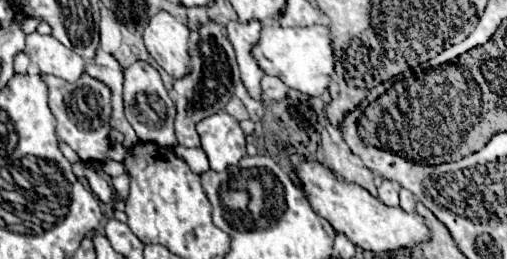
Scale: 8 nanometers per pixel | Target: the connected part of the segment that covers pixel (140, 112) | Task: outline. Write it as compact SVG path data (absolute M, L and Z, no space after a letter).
M137 60L133 66L129 66L125 70L123 98L125 98L125 116L127 116L129 124L133 126L135 134L141 142L161 144L163 148L175 148L177 146L177 138L175 138L175 130L173 130L175 104L169 98L159 72L151 64Z

